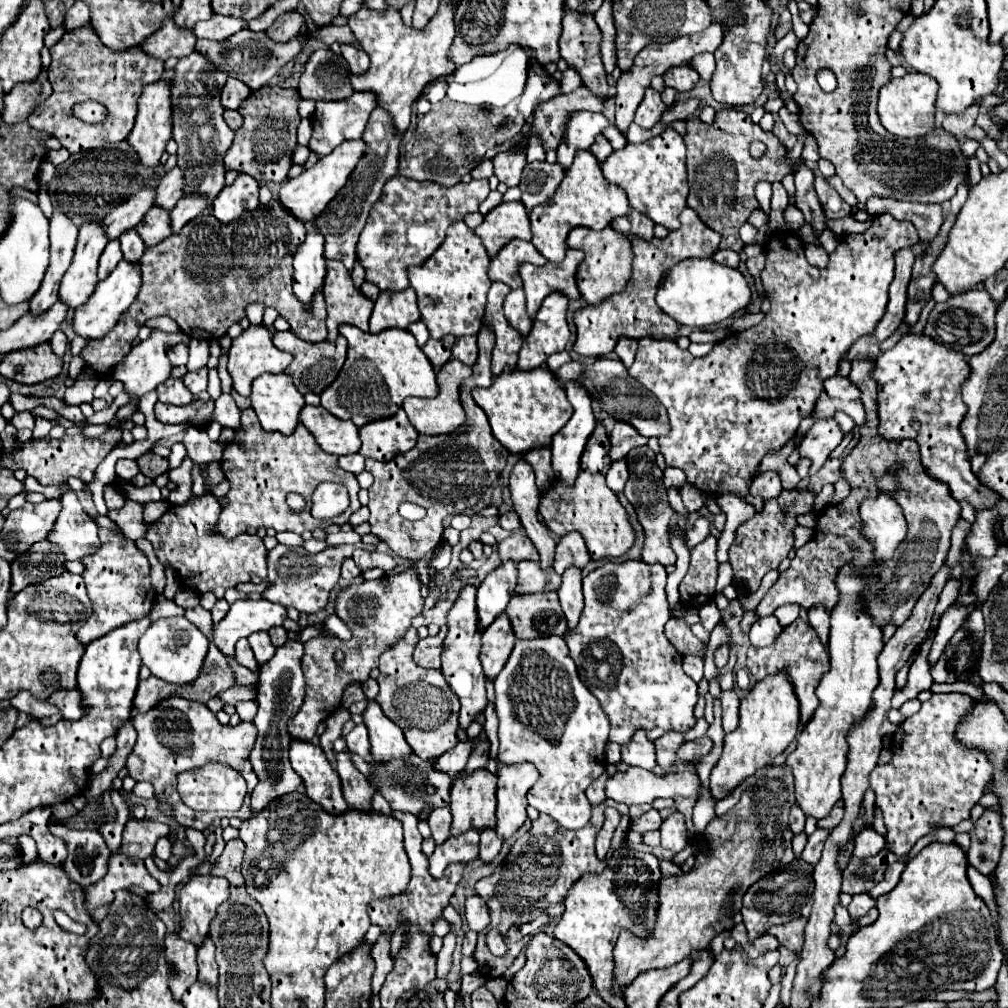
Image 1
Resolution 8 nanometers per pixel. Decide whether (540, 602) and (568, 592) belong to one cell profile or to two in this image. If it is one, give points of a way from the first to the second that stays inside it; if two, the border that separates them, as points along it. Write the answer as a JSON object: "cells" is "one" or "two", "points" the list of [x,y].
{"cells":"two","points":[[557,592],[557,595],[559,596],[559,601],[561,602],[561,607],[563,608],[563,613],[565,614],[567,620],[568,630]]}

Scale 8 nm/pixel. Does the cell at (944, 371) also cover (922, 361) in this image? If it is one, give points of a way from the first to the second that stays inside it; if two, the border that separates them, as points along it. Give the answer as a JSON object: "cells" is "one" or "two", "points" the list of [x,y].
{"cells":"one","points":[[933,365]]}

